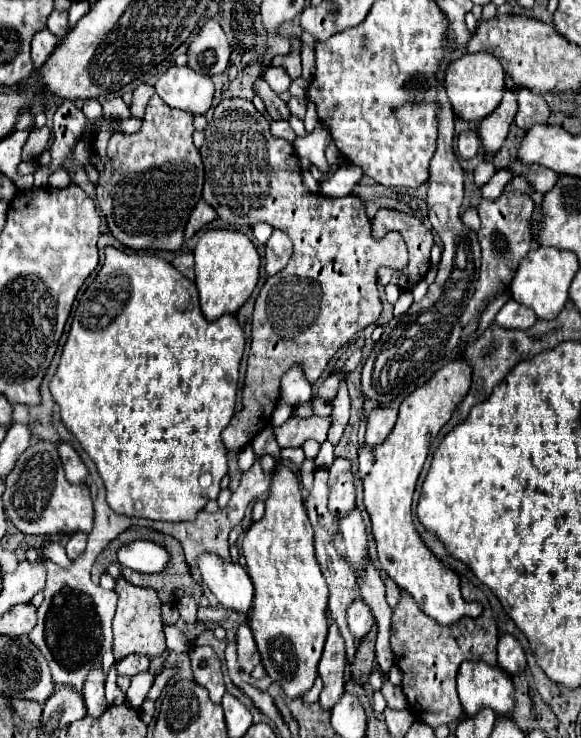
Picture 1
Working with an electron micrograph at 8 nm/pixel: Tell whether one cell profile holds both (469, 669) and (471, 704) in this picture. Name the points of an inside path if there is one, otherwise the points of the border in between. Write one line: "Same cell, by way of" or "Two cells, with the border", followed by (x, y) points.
Same cell, by way of (467, 688)

